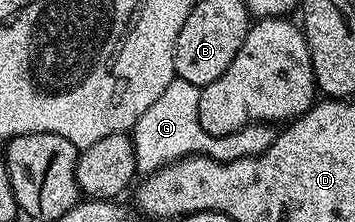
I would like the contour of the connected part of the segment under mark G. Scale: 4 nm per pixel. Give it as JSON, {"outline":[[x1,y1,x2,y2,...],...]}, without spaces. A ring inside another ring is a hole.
{"outline":[[178,79,171,81,165,91,148,107,145,115,137,119,129,136,137,155,137,170,146,175,157,171,171,161,179,161,182,157,212,157,218,161,236,161,246,157,256,157,269,147,273,147,275,134,274,124,265,121,254,121,252,125,233,131,229,135,214,137,201,127,199,114,193,108,193,87,188,81]]}

